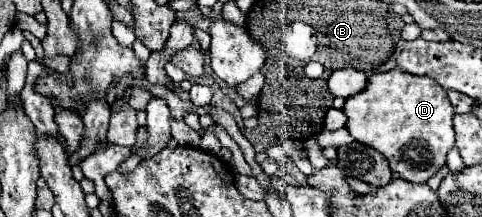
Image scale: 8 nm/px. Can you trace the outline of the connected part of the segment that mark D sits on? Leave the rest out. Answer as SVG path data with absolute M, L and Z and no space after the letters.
M400 68L376 72L368 78L368 88L350 96L342 110L348 116L350 136L384 154L394 178L414 184L426 182L444 166L446 154L454 146L452 104L446 90L430 76L414 76Z

